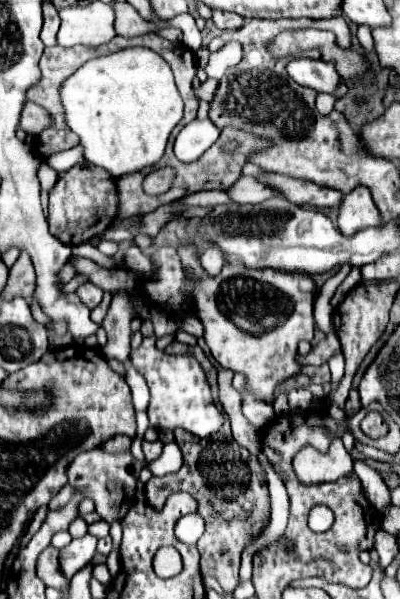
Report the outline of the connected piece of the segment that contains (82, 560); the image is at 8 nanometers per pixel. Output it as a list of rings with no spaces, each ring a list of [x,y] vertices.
[[[86,534],[82,538],[72,540],[66,548],[60,550],[60,564],[68,578],[72,578],[82,566],[90,564],[90,560],[96,554],[96,542],[98,542],[96,536]]]

